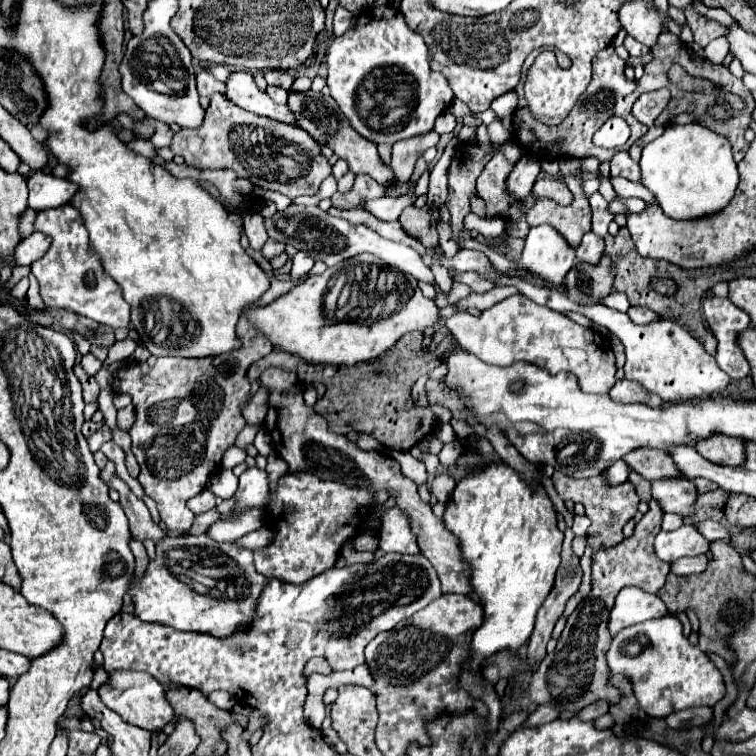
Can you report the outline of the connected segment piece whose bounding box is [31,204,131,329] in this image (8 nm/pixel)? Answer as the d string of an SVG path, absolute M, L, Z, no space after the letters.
M71 204L59 209L45 209L37 215L35 229L53 237L49 253L31 265L31 273L39 281L40 295L45 305L51 309L69 309L113 329L127 327L131 321L131 305L123 299L121 287L107 273L103 273L97 253L89 249L89 233L79 211Z

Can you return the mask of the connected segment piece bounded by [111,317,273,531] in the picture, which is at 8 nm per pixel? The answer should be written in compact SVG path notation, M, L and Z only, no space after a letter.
M247 317L237 327L243 347L217 357L181 359L159 357L153 367L147 363L127 363L115 371L113 393L127 393L135 405L135 423L129 429L131 451L141 467L137 481L147 497L157 503L157 511L169 529L187 531L195 515L187 509L187 499L201 493L223 453L235 443L237 433L245 427L241 403L249 399L247 369L257 359L269 355L273 345L261 337Z

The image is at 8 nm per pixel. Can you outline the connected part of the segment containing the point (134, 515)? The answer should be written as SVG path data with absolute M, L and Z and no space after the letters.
M113 477L109 487L119 491L119 495L121 495L119 503L121 503L121 507L123 507L127 519L129 519L129 527L131 527L131 533L133 533L135 539L139 539L139 541L151 539L153 543L157 543L165 537L165 533L159 529L159 525L151 519L151 513L145 507L145 503L139 501L119 477Z

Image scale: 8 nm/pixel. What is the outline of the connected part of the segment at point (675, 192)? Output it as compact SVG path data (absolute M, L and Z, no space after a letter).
M697 123L667 127L661 137L645 145L639 165L643 185L673 219L693 221L719 213L729 205L739 185L737 163L733 161L729 141Z

